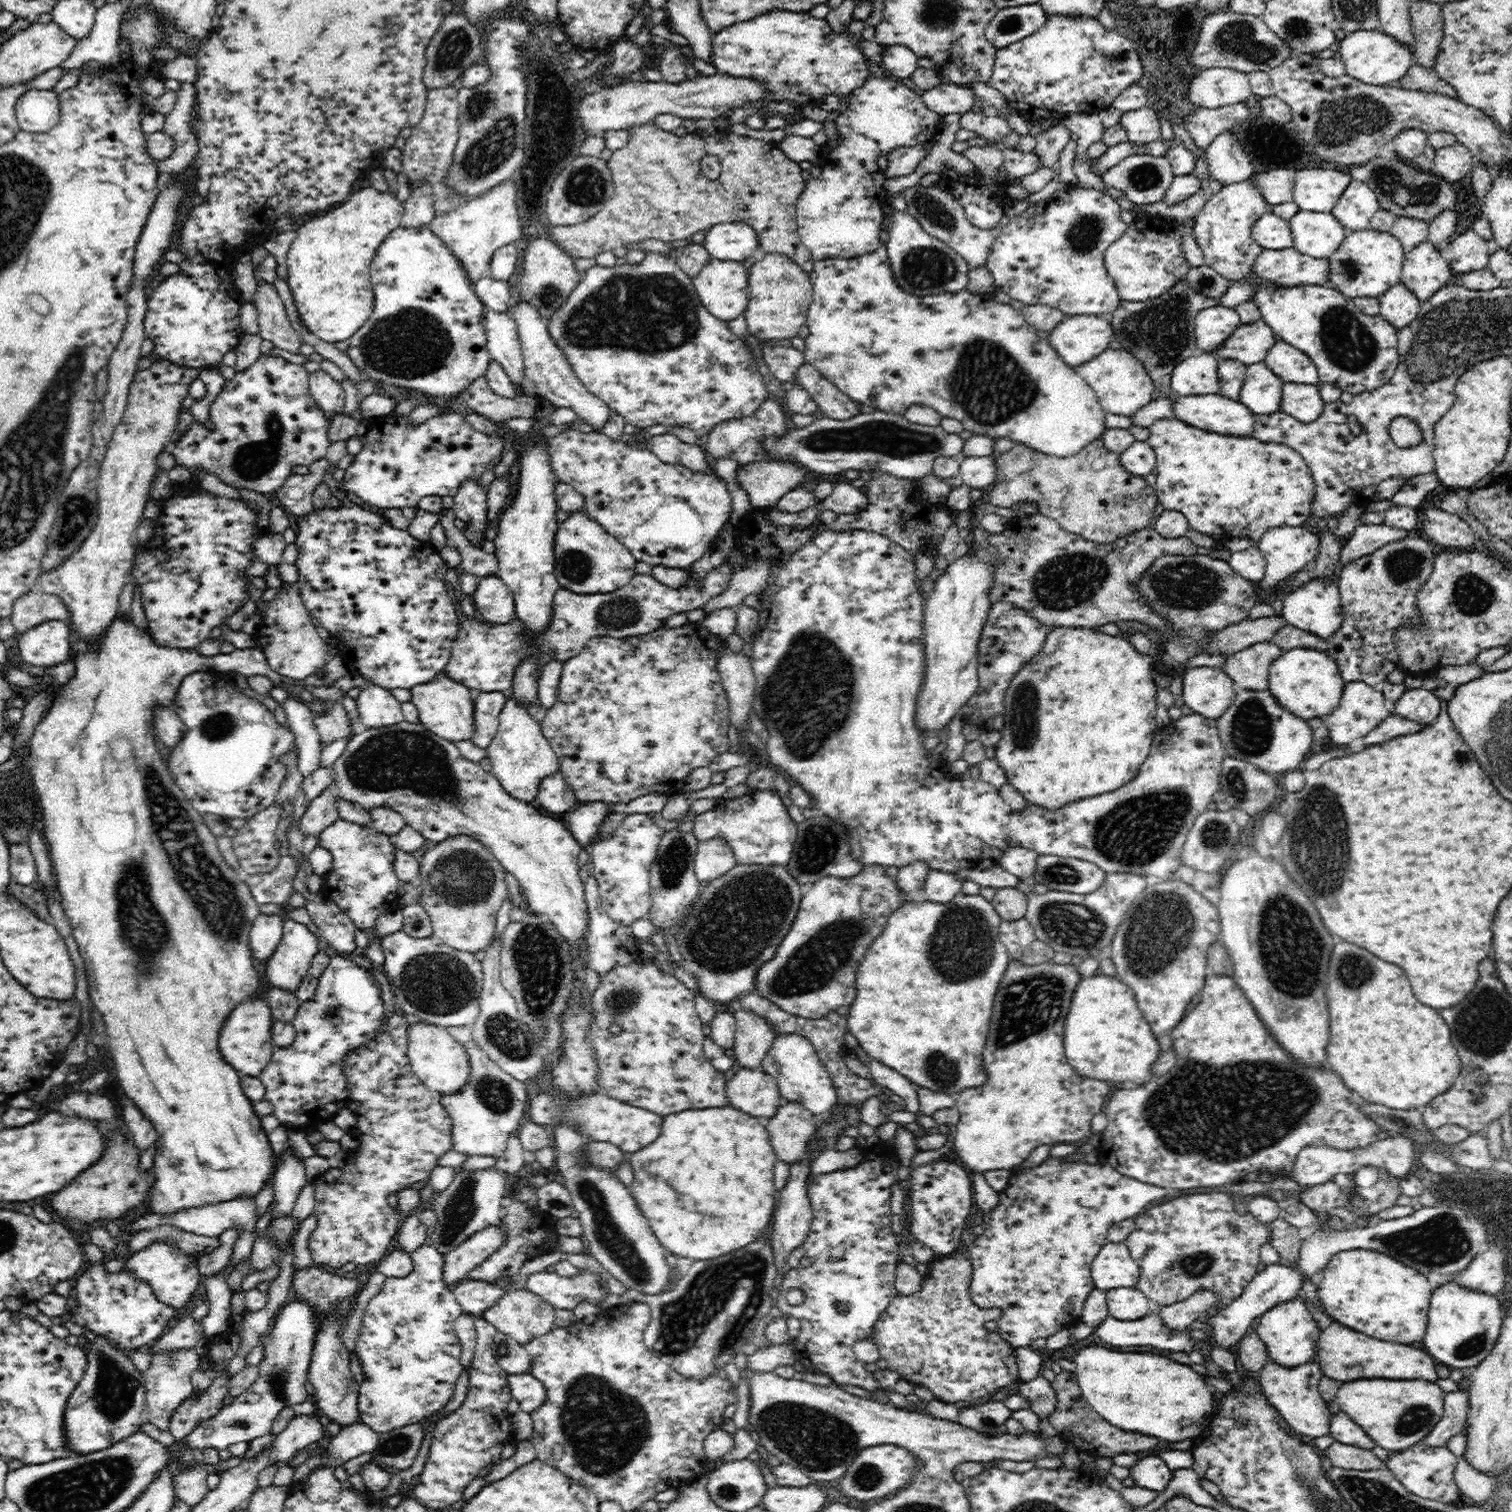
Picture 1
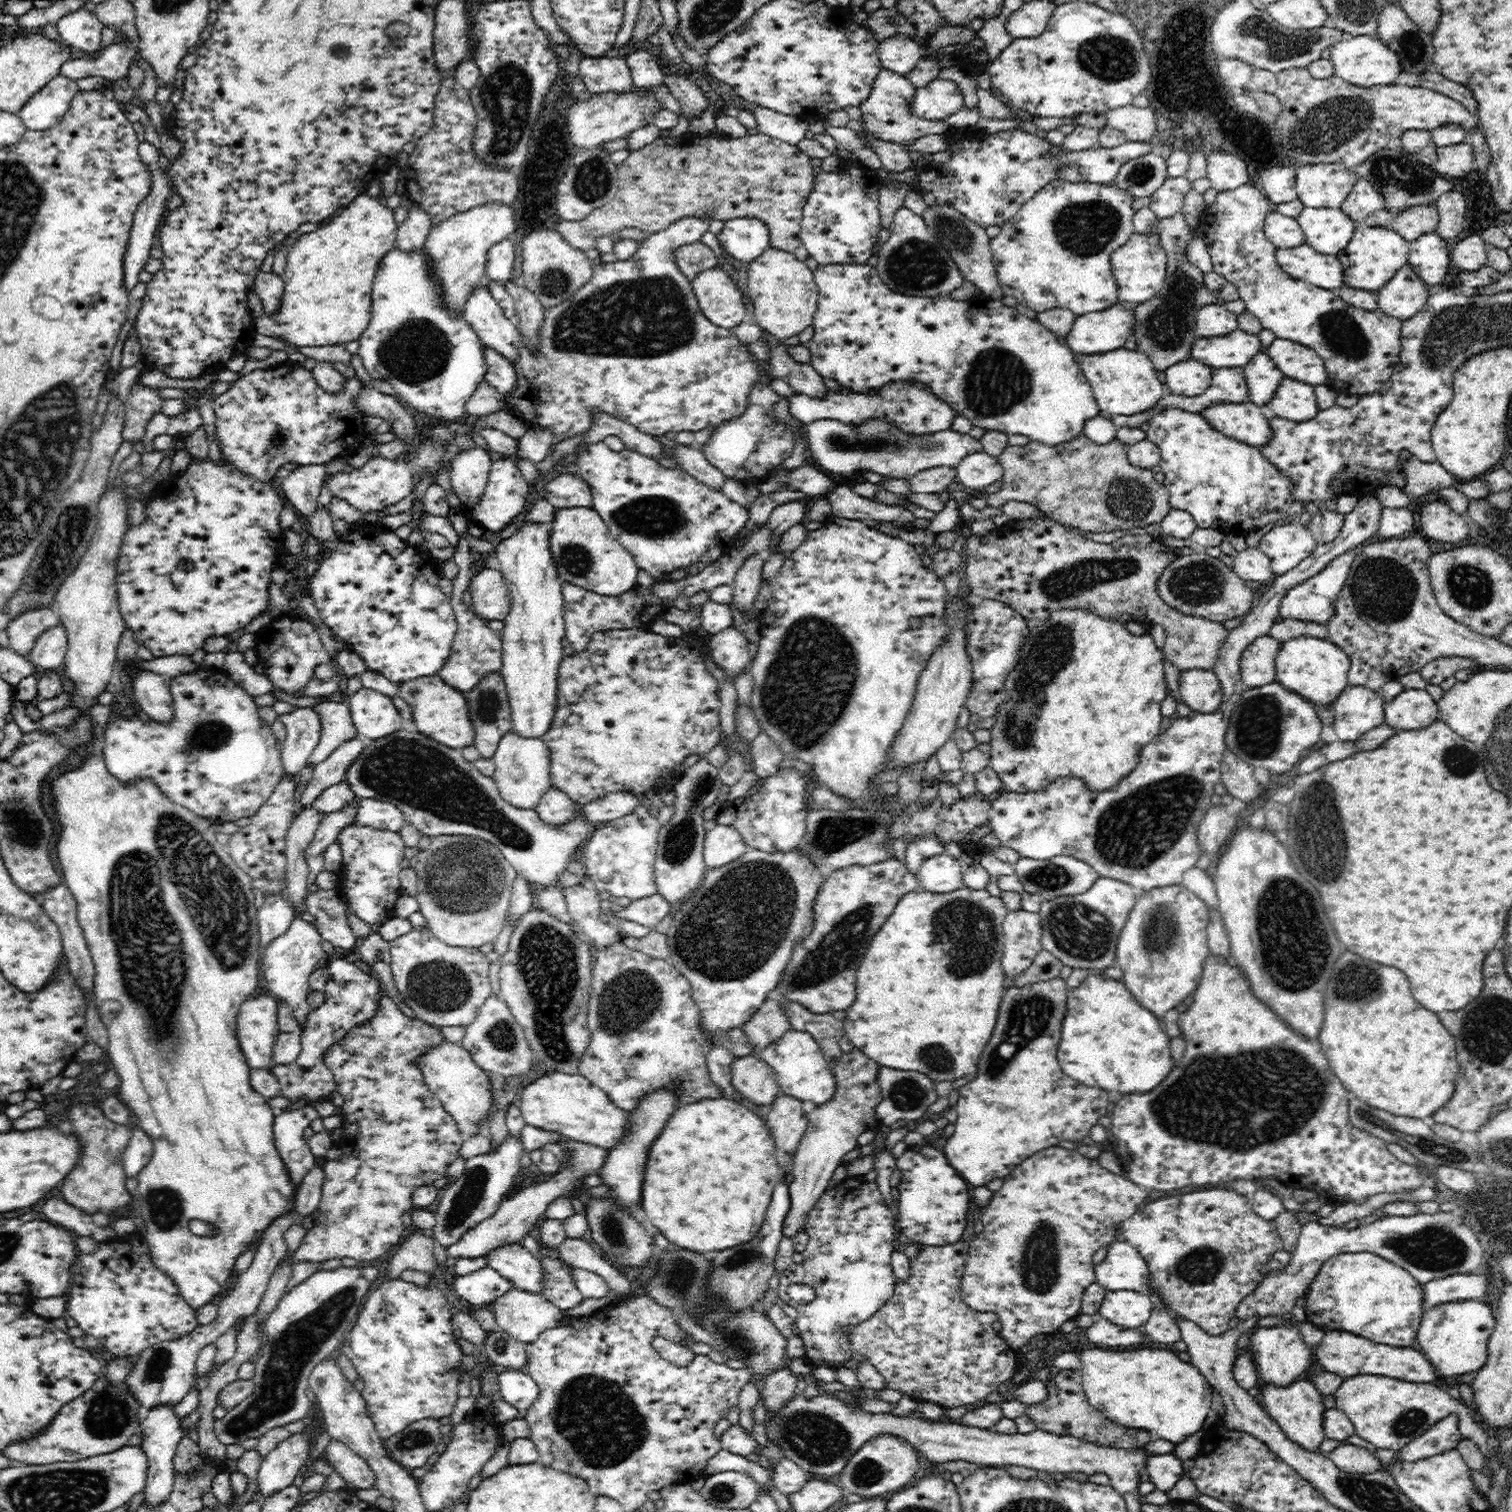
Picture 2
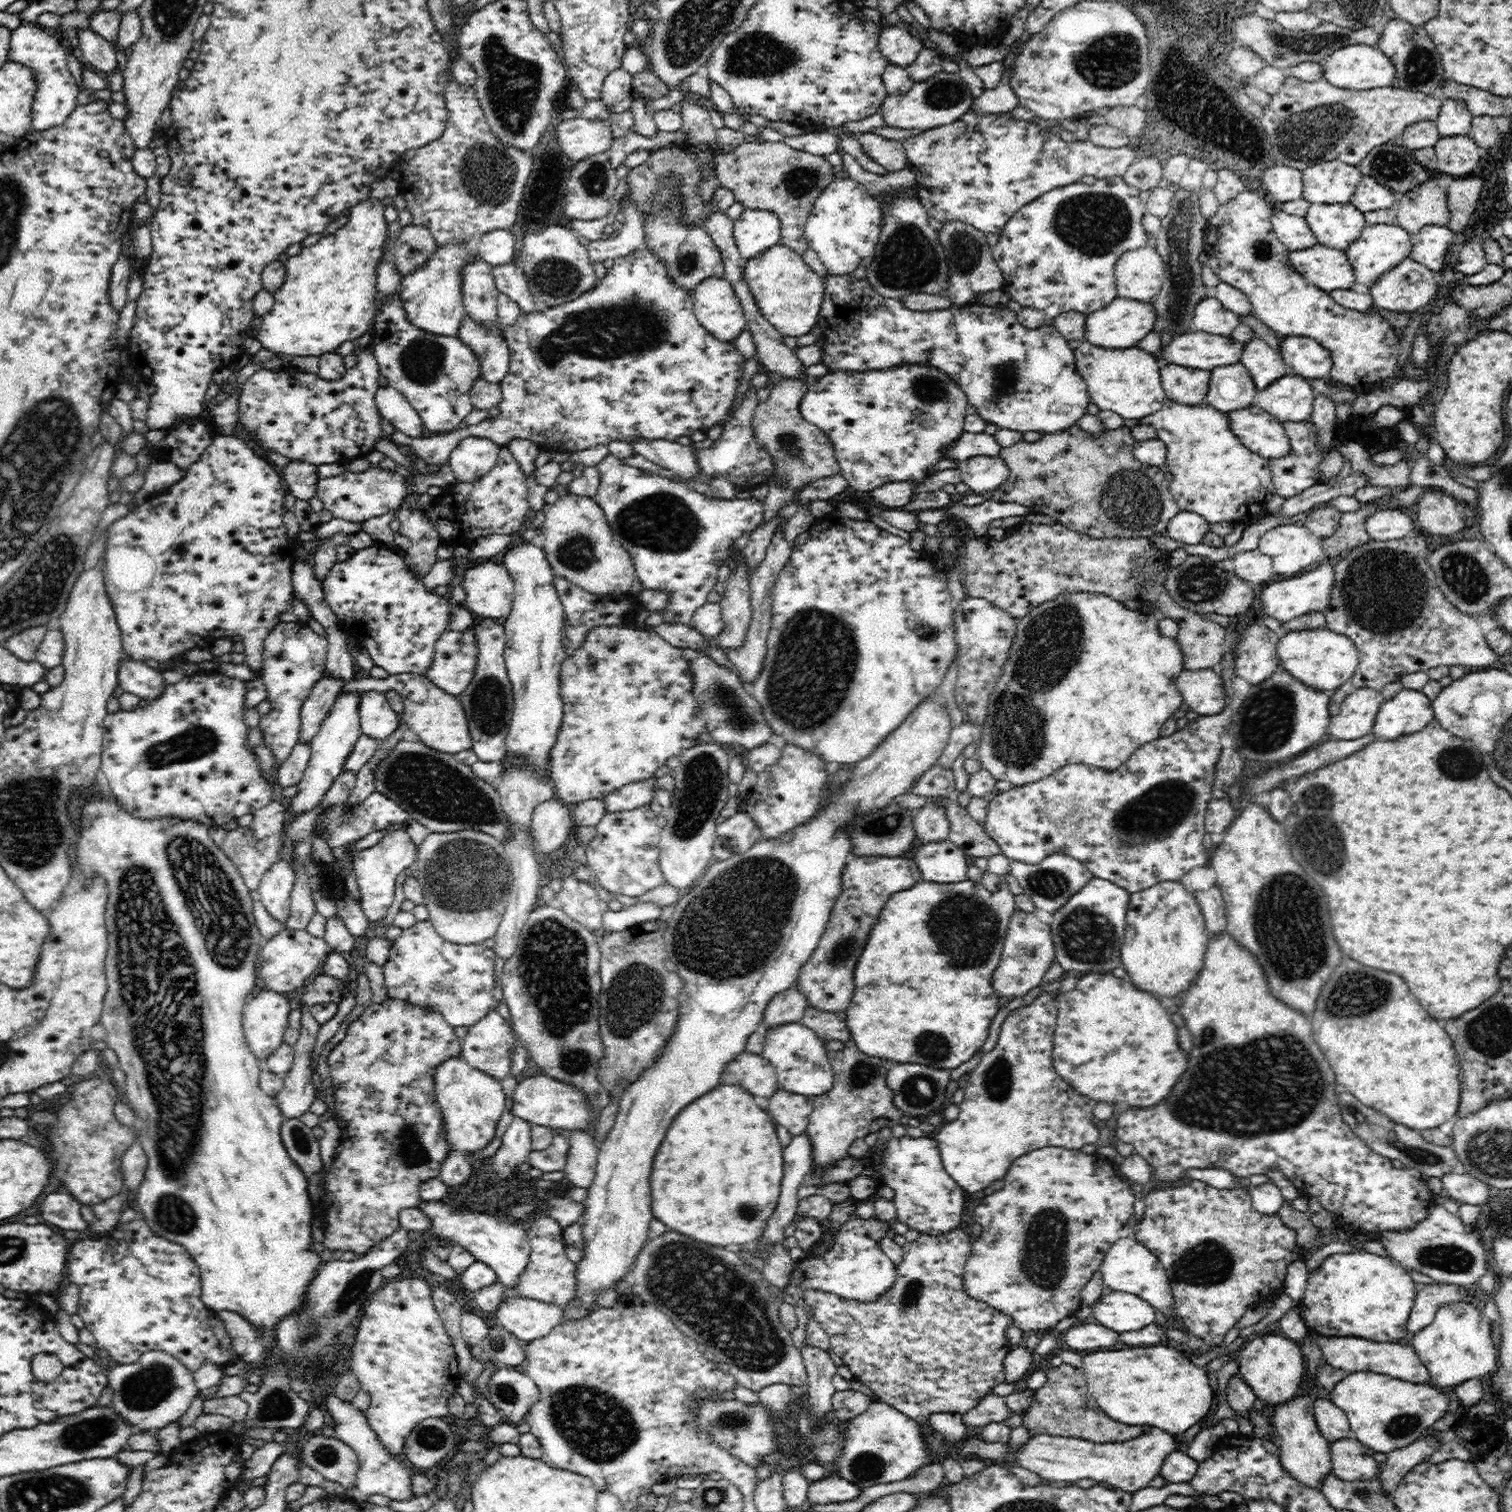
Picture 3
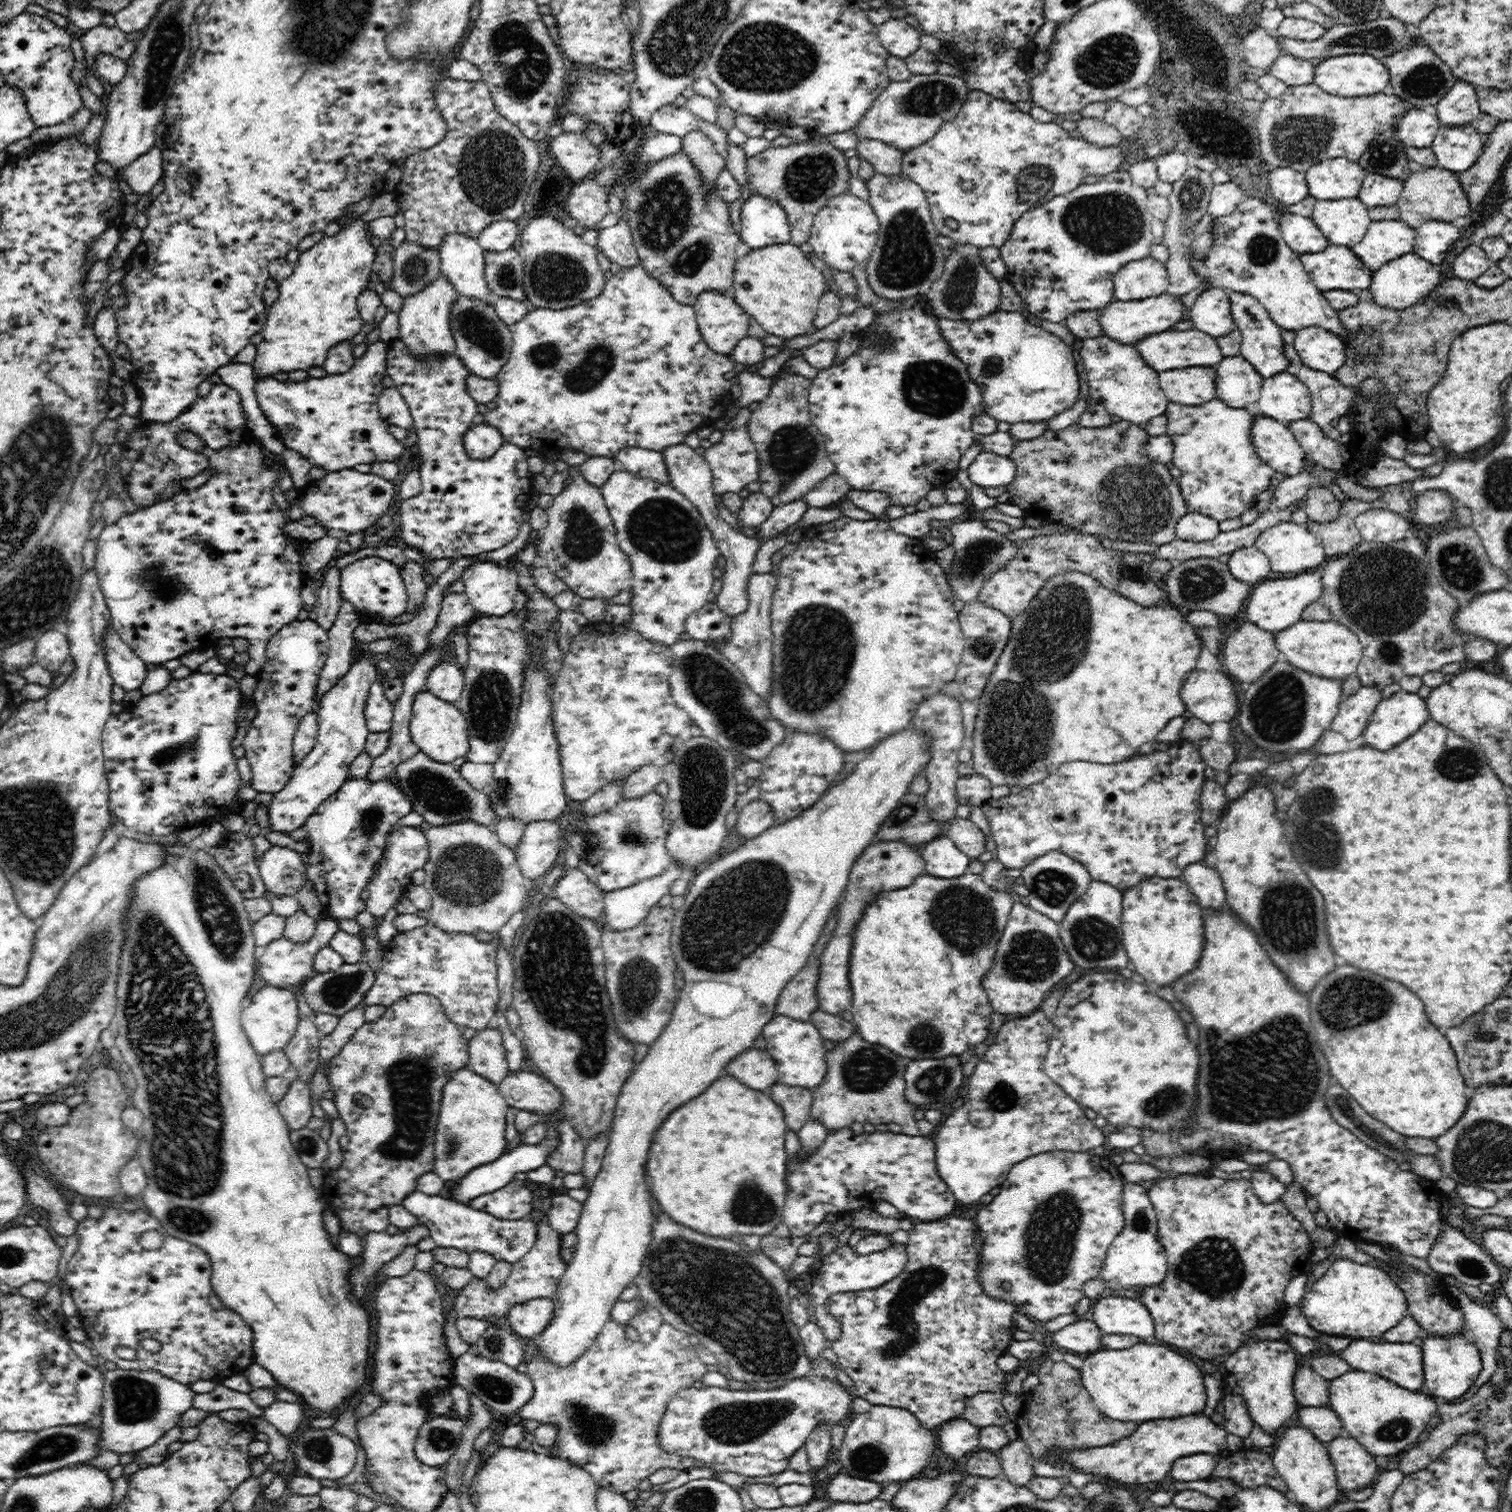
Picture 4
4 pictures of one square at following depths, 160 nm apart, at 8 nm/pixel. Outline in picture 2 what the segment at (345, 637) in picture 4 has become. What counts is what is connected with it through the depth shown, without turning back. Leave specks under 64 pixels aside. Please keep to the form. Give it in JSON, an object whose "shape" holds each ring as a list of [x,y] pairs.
{"shape":[[[306,707],[294,709],[287,715],[277,714],[275,720],[283,722],[286,726],[286,741],[279,748],[286,776],[291,776],[294,779],[304,769],[308,758],[310,758],[311,753],[316,749],[316,745],[320,741],[320,728],[322,728],[320,715],[314,713],[312,707]]]}

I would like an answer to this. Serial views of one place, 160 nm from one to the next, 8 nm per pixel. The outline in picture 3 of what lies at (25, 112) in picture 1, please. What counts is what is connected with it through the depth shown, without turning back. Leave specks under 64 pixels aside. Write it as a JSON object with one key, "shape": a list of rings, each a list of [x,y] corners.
{"shape":[[[21,21],[17,28],[11,30],[8,59],[14,63],[21,63],[34,71],[37,87],[31,106],[32,132],[45,131],[64,124],[68,116],[78,106],[78,92],[80,90],[68,69],[67,48],[60,43],[56,36],[48,34],[40,23],[36,21]]]}

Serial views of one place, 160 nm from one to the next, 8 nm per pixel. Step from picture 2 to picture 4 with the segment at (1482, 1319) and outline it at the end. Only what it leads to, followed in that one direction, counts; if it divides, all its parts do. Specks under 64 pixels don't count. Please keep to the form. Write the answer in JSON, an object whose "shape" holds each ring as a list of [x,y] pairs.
{"shape":[[[1462,1330],[1454,1336],[1427,1336],[1423,1342],[1423,1369],[1425,1382],[1423,1390],[1444,1403],[1469,1395],[1473,1384],[1482,1370],[1482,1357],[1479,1348]]]}

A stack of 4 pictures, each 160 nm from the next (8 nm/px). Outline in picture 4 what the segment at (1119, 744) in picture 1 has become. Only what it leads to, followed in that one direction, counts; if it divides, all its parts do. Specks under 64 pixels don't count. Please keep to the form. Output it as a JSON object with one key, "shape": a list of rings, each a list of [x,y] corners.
{"shape":[[[1078,571],[1055,574],[1054,578],[1047,580],[1039,592],[1040,594],[1032,600],[1032,604],[1022,614],[1011,619],[1011,635],[996,661],[987,685],[977,700],[978,716],[974,723],[973,740],[969,744],[972,751],[971,762],[975,773],[980,776],[985,774],[992,786],[1002,784],[1002,786],[1022,788],[1040,783],[1066,762],[1116,764],[1132,758],[1143,744],[1154,741],[1156,734],[1166,728],[1166,724],[1172,718],[1182,716],[1187,710],[1180,696],[1180,686],[1190,671],[1196,668],[1196,661],[1203,650],[1202,639],[1194,631],[1195,626],[1187,622],[1184,613],[1180,613],[1170,601],[1166,601],[1163,605],[1143,607]]]}

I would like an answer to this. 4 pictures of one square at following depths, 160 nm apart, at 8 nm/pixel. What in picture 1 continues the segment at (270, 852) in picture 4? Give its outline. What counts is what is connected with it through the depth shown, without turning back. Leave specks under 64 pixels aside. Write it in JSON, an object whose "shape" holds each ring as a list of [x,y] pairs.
{"shape":[[[260,914],[256,917],[254,924],[248,934],[248,943],[252,958],[266,962],[282,940],[284,920],[277,914]]]}

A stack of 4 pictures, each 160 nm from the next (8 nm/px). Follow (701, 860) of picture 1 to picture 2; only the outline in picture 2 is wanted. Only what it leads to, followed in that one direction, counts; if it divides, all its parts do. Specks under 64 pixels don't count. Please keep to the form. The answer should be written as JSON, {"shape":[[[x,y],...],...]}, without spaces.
{"shape":[[[718,823],[704,836],[704,863],[708,869],[718,868],[740,858],[749,849],[736,828]]]}

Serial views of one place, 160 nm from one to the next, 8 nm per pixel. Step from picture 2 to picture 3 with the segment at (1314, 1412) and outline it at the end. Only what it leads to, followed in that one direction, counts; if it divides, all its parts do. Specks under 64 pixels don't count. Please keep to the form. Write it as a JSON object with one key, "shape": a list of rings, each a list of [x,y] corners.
{"shape":[[[1304,1390],[1297,1393],[1286,1404],[1271,1408],[1273,1427],[1276,1429],[1277,1445],[1279,1447],[1280,1464],[1292,1478],[1300,1484],[1320,1491],[1322,1480],[1332,1470],[1331,1442],[1326,1440],[1319,1431],[1313,1413],[1314,1399]]]}

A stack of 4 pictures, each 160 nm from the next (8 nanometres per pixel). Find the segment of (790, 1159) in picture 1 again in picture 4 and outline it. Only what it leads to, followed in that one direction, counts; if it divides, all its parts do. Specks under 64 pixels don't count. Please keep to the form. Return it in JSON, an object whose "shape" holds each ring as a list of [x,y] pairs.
{"shape":[[[776,1082],[769,1086],[767,1093],[782,1107],[788,1130],[798,1132],[811,1119],[813,1096],[810,1089]]]}

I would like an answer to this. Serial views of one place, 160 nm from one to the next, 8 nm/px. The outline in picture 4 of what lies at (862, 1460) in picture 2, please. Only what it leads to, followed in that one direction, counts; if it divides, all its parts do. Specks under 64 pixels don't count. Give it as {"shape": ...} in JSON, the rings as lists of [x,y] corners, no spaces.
{"shape":[[[872,1405],[865,1413],[852,1415],[845,1428],[844,1440],[839,1448],[842,1471],[854,1478],[877,1483],[904,1483],[925,1470],[936,1448],[935,1431],[920,1425],[908,1410]]]}

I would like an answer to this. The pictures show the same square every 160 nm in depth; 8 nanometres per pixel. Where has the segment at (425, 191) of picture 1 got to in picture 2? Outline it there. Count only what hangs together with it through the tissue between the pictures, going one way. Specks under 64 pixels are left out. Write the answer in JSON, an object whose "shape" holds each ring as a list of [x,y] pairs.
{"shape":[[[414,204],[408,210],[408,217],[404,218],[404,222],[398,227],[395,248],[402,252],[420,250],[425,245],[432,227],[431,218]]]}

